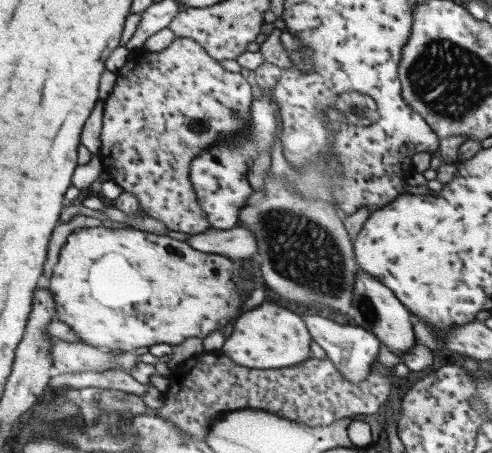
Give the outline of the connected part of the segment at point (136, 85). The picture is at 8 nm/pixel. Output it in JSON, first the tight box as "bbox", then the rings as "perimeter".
{"bbox":[100,38,253,235],"perimeter":[[[177,38],[166,50],[132,51],[127,63],[116,72],[116,83],[106,98],[100,157],[104,171],[128,192],[140,200],[141,212],[160,222],[170,230],[187,235],[200,234],[210,227],[208,213],[204,211],[192,179],[193,160],[224,140],[248,136],[253,116],[252,86],[240,73],[220,66],[219,60],[190,38]]]}

